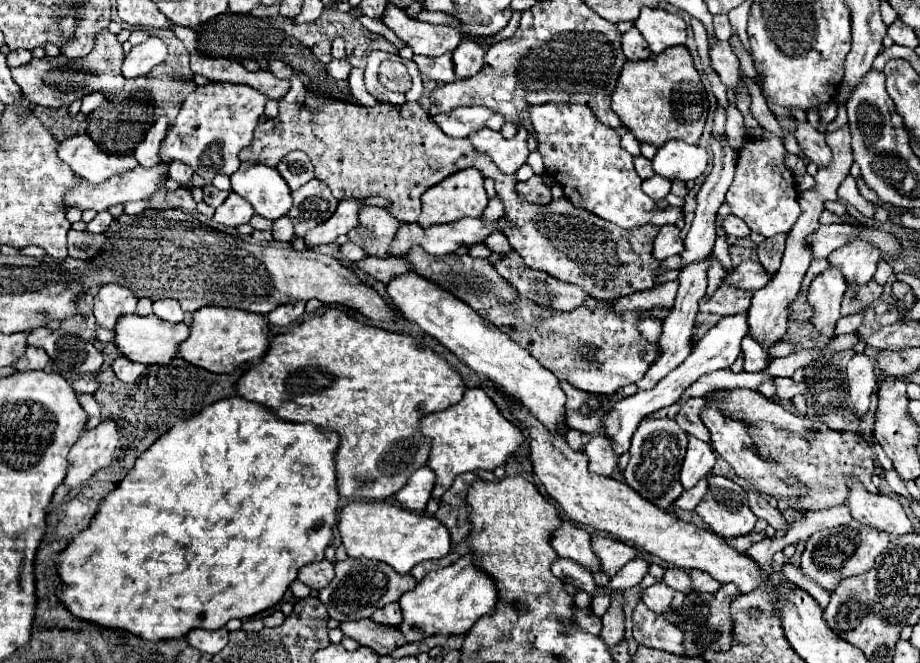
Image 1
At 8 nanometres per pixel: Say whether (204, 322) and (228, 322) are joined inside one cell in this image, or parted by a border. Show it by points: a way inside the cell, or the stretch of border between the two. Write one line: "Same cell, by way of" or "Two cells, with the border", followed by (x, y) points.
Same cell, by way of (216, 316)

